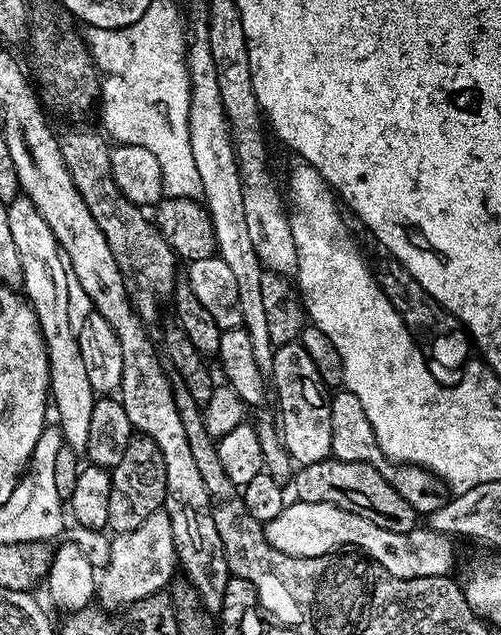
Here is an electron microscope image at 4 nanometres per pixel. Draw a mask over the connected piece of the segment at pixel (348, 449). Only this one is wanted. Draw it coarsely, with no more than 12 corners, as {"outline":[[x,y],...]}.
{"outline":[[346,388],[331,395],[332,457],[365,462],[416,509],[432,514],[446,487],[392,461]]}

